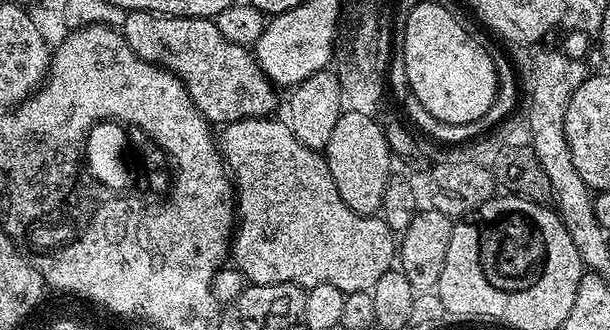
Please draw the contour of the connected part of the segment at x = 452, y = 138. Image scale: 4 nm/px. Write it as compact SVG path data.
M495 46L489 48L489 57L493 60L493 64L497 68L497 97L491 102L491 106L487 110L487 114L483 114L483 118L475 118L475 122L467 122L466 124L444 124L439 118L435 118L429 113L419 102L419 98L415 98L415 94L405 82L405 69L396 66L387 72L387 88L395 99L401 103L401 108L410 116L412 123L422 127L425 133L431 134L434 141L440 141L444 145L460 145L466 141L474 140L478 136L482 136L487 132L493 131L515 108L519 103L519 79L513 73L513 64L509 61L509 56L501 48Z

